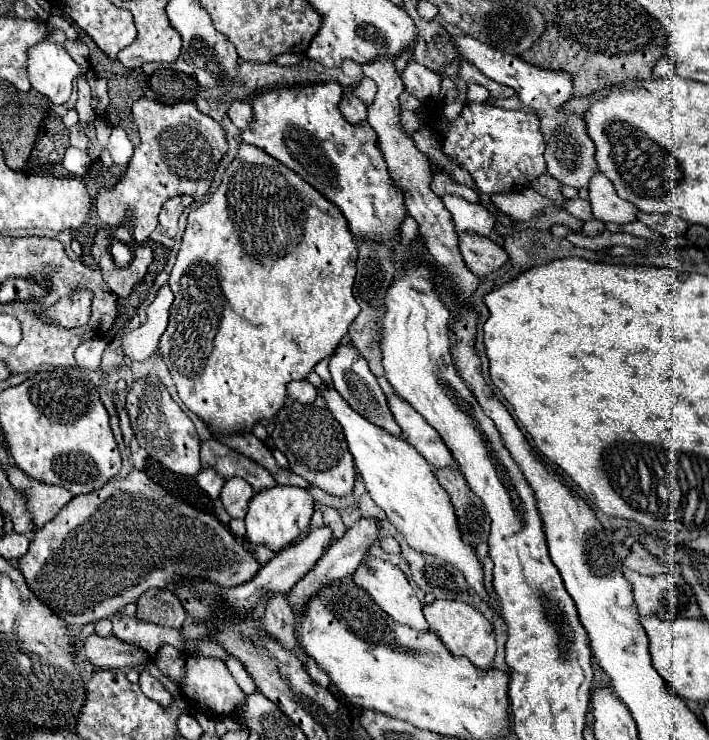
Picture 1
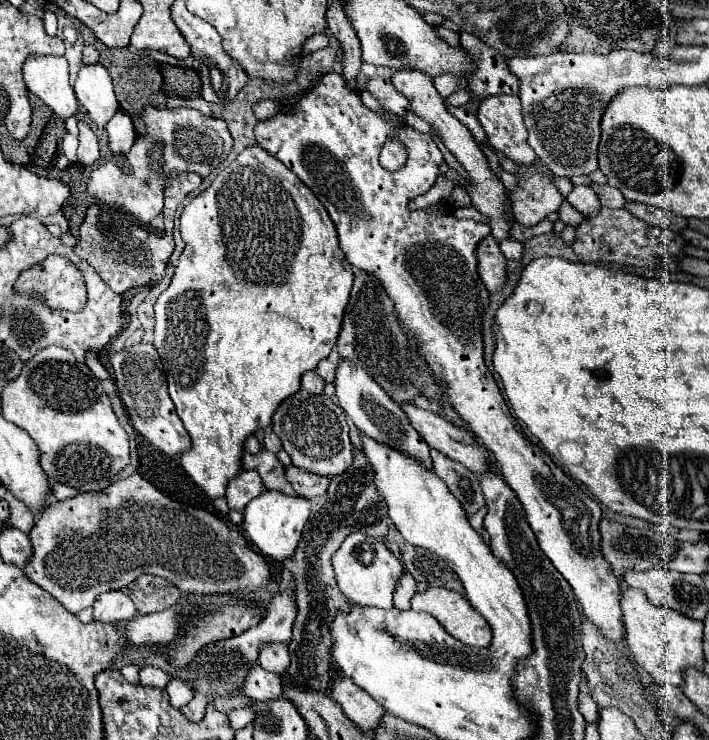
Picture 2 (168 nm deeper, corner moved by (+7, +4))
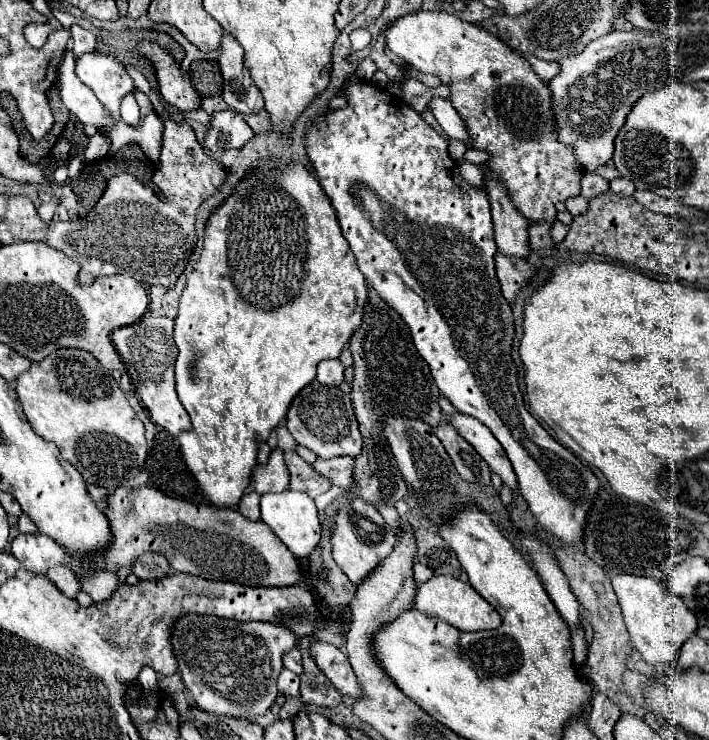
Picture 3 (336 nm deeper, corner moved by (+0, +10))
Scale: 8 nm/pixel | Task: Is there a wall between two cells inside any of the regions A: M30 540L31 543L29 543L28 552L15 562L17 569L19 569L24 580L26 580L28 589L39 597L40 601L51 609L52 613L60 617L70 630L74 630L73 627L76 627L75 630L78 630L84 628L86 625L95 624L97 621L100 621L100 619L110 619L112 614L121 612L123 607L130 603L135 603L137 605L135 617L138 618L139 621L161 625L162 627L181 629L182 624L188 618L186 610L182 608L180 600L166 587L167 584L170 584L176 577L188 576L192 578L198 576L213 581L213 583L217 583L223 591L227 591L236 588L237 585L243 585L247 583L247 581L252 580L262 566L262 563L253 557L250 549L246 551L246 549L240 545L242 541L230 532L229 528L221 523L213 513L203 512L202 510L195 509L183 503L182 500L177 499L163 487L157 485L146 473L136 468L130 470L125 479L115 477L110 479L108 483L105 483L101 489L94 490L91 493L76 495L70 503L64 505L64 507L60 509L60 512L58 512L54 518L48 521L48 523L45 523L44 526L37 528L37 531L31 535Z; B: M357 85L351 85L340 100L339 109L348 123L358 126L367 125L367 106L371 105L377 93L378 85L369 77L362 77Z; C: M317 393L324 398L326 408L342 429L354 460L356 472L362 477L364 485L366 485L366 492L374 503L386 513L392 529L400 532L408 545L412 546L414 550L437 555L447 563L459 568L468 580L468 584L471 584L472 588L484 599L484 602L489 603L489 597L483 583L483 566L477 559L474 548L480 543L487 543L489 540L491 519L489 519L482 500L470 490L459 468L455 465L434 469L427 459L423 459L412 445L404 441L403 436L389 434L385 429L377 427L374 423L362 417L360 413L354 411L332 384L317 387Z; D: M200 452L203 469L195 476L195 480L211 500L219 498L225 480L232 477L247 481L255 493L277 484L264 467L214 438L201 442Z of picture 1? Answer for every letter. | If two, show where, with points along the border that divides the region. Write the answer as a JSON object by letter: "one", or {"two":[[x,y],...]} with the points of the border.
{"A":{"two":[[165,587],[148,588],[135,602]]},"B":{"two":[[356,85],[349,92],[360,98],[367,105]]},"C":{"two":[[434,469],[437,482],[449,497],[460,537],[473,548]]},"D":{"two":[[203,468],[212,468],[225,479]]}}

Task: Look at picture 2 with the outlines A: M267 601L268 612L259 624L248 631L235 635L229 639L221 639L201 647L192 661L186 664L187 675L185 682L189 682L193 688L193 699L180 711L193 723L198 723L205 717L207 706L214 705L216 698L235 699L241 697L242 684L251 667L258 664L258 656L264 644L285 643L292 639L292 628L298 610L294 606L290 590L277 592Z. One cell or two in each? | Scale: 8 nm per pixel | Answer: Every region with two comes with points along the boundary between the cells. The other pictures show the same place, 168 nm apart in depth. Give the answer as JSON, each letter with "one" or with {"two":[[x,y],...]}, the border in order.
{"A":"one"}

